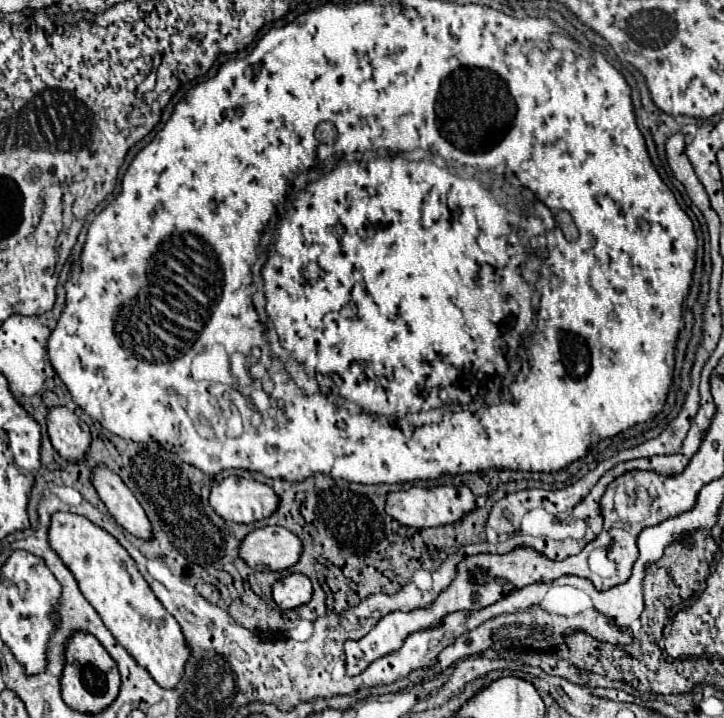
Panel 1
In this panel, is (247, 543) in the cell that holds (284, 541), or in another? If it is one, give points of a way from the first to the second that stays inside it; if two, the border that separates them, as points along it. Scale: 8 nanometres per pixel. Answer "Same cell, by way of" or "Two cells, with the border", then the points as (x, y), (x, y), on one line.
Same cell, by way of (266, 545)

